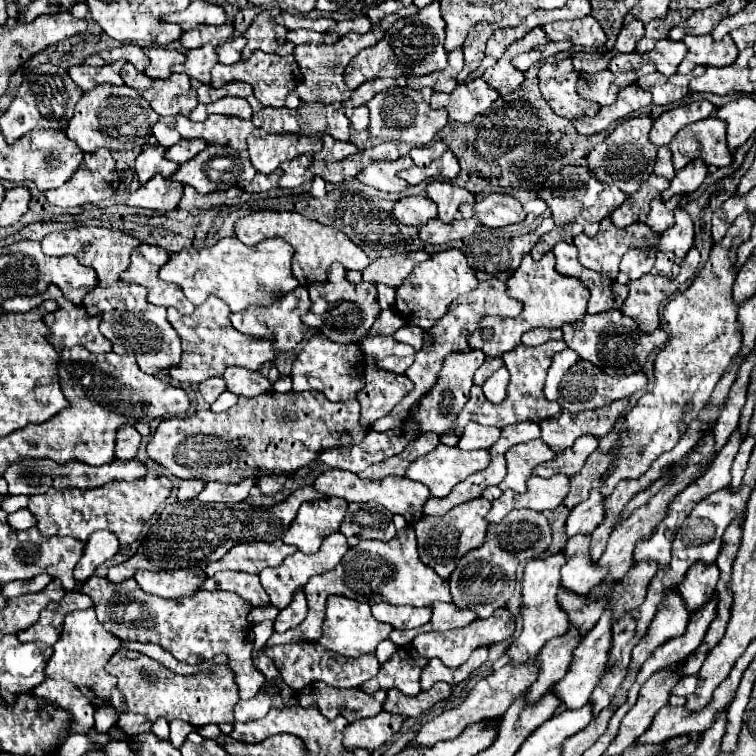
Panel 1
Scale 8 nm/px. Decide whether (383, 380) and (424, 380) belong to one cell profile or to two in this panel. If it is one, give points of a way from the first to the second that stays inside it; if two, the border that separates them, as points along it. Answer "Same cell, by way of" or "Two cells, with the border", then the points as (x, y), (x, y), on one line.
Two cells, with the border (371, 429), (371, 426), (378, 419), (389, 414), (406, 395), (409, 395), (409, 392), (413, 391), (414, 382), (405, 375)

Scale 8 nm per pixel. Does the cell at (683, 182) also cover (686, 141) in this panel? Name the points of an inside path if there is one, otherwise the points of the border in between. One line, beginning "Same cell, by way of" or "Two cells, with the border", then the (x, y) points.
Two cells, with the border (676, 171), (681, 170), (681, 168), (684, 168), (687, 164), (690, 164), (693, 160), (698, 159), (704, 160), (705, 164), (708, 165)

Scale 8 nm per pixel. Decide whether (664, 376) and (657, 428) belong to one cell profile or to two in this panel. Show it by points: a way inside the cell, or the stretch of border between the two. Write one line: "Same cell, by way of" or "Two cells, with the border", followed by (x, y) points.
Same cell, by way of (659, 402)

